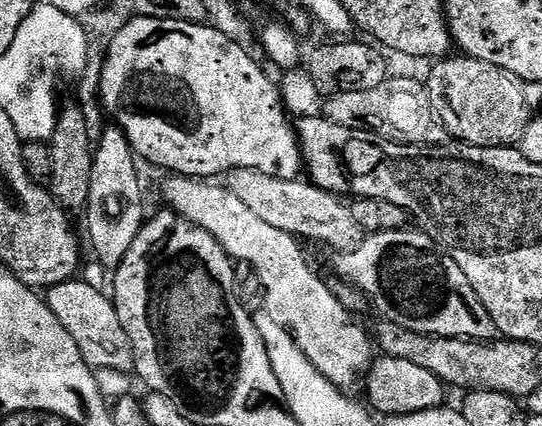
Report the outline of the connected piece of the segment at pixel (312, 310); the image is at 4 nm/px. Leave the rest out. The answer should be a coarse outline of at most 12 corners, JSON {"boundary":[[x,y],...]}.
{"boundary":[[171,175],[163,199],[267,290],[265,310],[339,390],[373,339],[296,236],[225,185]]}

